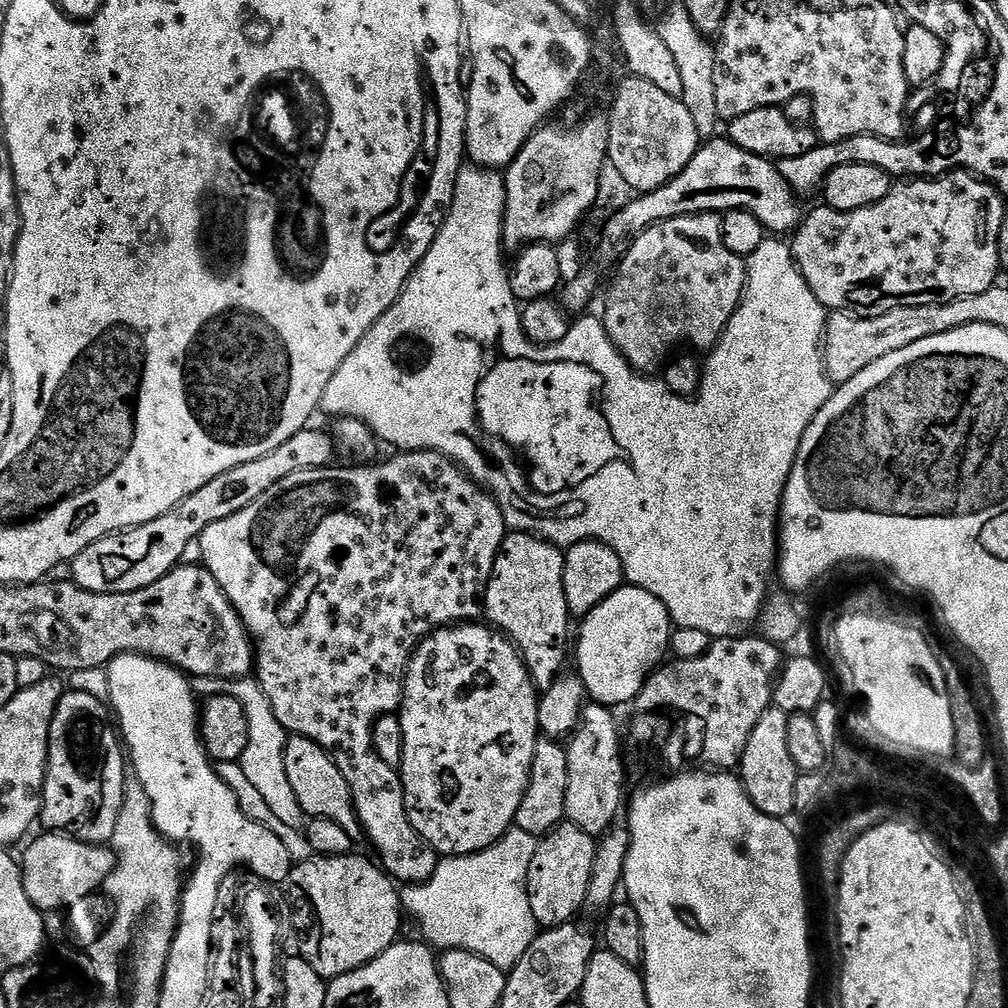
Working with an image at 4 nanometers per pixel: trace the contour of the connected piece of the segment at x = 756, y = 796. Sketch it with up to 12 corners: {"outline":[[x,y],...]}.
{"outline":[[789,713],[758,718],[738,775],[762,814],[797,811]]}

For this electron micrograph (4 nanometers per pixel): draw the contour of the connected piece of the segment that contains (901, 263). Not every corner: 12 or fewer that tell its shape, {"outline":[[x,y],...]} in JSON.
{"outline":[[971,172],[819,206],[792,259],[832,312],[982,294],[1005,197]]}

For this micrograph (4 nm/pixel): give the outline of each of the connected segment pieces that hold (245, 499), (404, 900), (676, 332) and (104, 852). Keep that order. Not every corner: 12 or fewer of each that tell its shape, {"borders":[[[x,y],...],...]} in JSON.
{"borders":[[[315,426],[71,561],[82,590],[126,594],[183,561],[206,526],[290,474],[329,467]],[[513,827],[399,889],[433,949],[511,970],[538,931]],[[714,212],[629,246],[604,329],[641,374],[715,348],[745,257]],[[63,834],[22,855],[30,902],[45,914],[99,893],[116,853]]]}

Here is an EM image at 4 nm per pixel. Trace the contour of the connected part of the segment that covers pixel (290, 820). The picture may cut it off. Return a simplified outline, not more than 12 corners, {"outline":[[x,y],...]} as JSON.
{"outline":[[255,678],[215,681],[246,710],[238,761],[286,826],[306,817],[286,778],[289,733]]}

